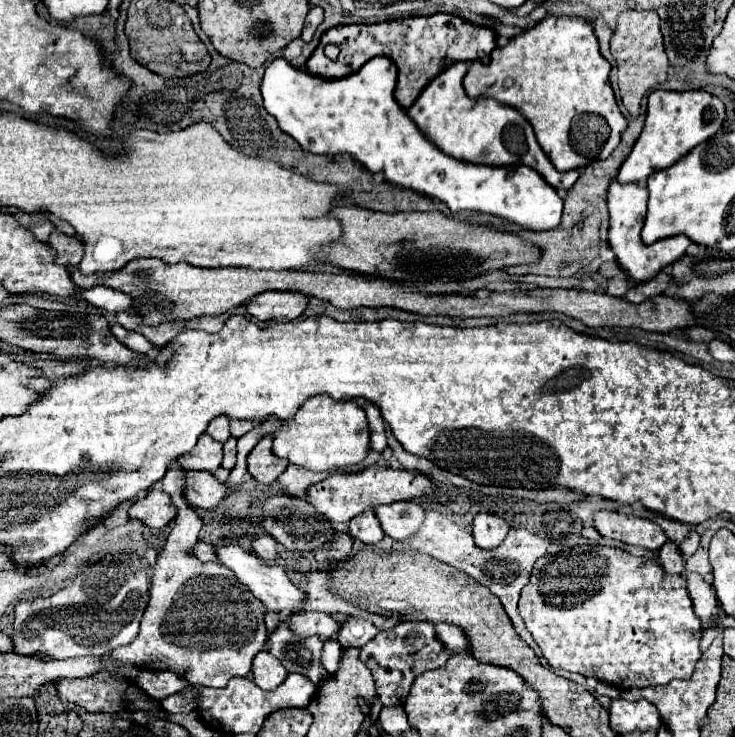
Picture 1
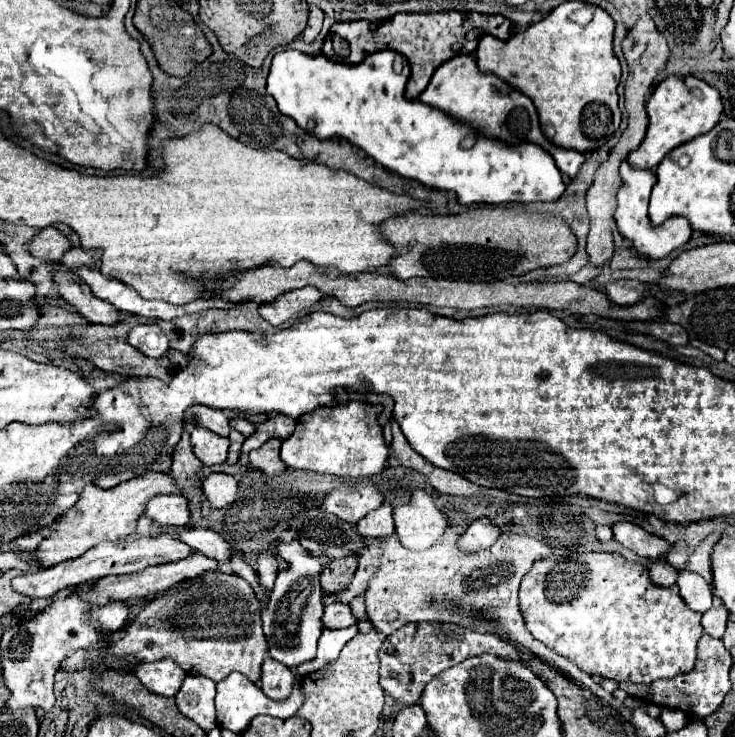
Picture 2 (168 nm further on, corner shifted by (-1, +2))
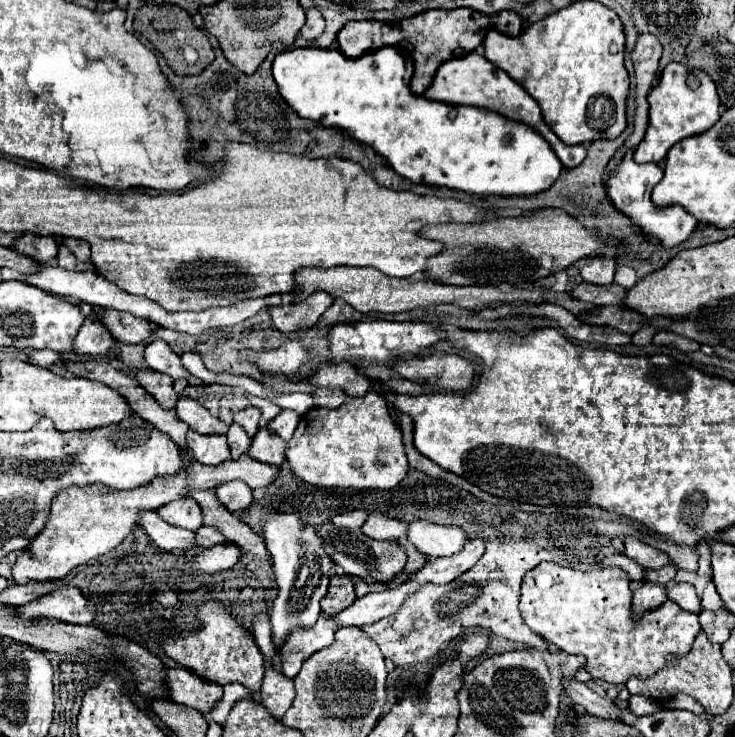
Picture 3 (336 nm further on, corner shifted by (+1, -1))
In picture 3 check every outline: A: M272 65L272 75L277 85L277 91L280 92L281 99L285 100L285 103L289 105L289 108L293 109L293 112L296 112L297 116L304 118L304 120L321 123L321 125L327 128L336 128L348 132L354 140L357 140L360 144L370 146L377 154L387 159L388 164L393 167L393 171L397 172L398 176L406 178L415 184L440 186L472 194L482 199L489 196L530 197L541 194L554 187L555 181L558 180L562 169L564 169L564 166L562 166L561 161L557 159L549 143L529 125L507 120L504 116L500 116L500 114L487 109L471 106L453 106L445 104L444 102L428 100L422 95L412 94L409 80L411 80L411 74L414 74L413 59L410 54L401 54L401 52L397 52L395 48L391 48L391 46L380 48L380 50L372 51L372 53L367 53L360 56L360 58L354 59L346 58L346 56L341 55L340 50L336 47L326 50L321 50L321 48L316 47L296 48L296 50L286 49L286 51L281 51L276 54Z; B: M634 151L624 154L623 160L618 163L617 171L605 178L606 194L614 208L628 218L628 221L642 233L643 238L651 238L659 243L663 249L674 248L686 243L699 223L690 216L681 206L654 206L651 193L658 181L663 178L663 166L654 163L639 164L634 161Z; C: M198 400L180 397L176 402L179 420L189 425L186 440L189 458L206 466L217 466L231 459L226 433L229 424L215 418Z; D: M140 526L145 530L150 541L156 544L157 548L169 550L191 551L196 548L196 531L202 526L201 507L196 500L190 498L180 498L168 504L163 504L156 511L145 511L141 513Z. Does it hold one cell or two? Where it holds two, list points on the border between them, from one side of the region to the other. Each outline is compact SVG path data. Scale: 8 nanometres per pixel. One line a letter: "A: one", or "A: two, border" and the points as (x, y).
A: one
B: one
C: two, border (189, 429), (201, 433), (225, 435)
D: two, border (156, 510), (168, 523), (178, 527), (185, 527), (195, 532)

